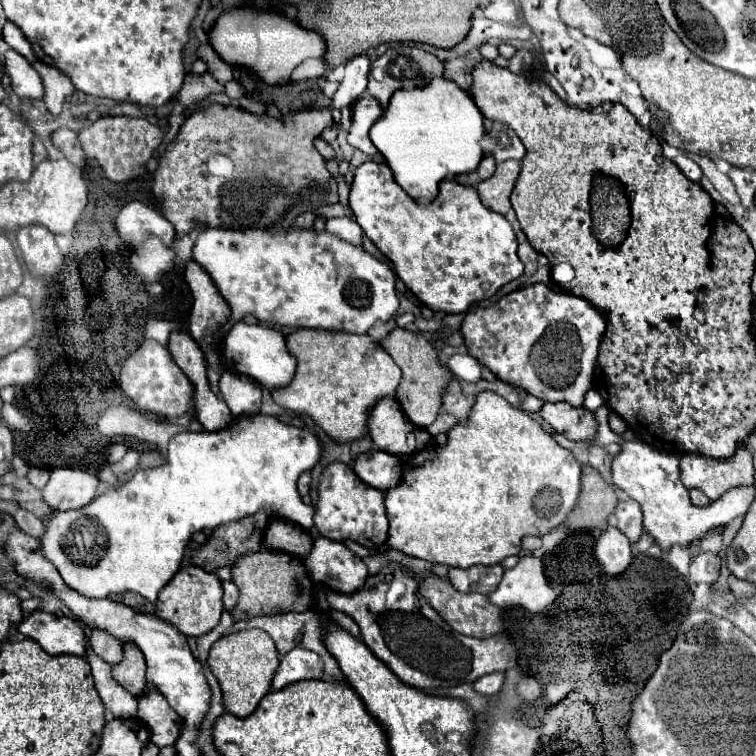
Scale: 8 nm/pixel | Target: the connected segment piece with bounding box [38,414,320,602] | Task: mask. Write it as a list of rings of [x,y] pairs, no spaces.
[[[244,416],[240,422],[218,432],[180,432],[170,440],[168,458],[162,466],[134,472],[118,490],[106,490],[80,510],[52,510],[44,516],[44,534],[38,538],[40,554],[56,566],[70,588],[84,596],[106,598],[108,594],[136,592],[156,602],[158,592],[180,570],[184,550],[196,532],[204,532],[206,528],[216,530],[218,526],[238,522],[256,512],[266,512],[270,518],[284,518],[310,530],[314,524],[314,508],[302,502],[296,482],[298,476],[314,468],[318,460],[318,438],[304,428],[282,424],[274,416]]]

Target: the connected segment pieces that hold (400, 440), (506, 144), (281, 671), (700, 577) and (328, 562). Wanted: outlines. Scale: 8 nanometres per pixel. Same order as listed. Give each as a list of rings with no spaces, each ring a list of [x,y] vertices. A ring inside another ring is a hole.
[[[386,398],[372,410],[368,428],[374,444],[394,456],[416,454],[424,450],[432,438],[424,428],[408,422],[396,398]]]
[[[494,124],[490,130],[490,138],[494,140],[494,148],[492,154],[496,158],[496,162],[504,162],[508,158],[512,160],[522,160],[526,154],[524,144],[520,142],[520,138],[516,136],[514,130],[510,130],[504,124]]]
[[[294,648],[280,658],[280,666],[272,680],[272,690],[282,690],[286,684],[300,680],[326,680],[322,658],[306,648]]]
[[[704,552],[692,560],[688,580],[694,584],[700,584],[700,582],[714,584],[718,580],[718,572],[720,572],[720,558],[712,552]]]
[[[324,536],[314,540],[312,552],[304,564],[316,582],[322,582],[330,590],[338,590],[342,594],[360,590],[368,576],[368,568],[360,558],[356,558],[342,542],[328,540]]]

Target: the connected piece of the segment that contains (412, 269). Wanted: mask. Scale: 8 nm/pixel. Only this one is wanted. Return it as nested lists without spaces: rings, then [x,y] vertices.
[[[364,162],[356,168],[354,180],[350,184],[350,208],[364,234],[394,264],[394,270],[402,278],[402,282],[416,294],[422,304],[426,304],[434,312],[466,312],[468,306],[494,296],[504,284],[522,276],[524,266],[516,254],[518,242],[512,232],[512,224],[504,216],[488,210],[480,202],[476,188],[462,186],[454,180],[444,180],[434,202],[418,204],[408,198],[408,194],[404,194],[400,186],[396,186],[386,164]]]

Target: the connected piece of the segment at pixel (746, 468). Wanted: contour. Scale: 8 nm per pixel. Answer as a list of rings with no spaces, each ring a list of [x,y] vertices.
[[[746,442],[736,446],[736,452],[730,458],[708,458],[692,452],[684,452],[680,458],[680,478],[686,488],[700,488],[708,498],[720,498],[726,490],[738,486],[754,484],[755,469],[753,466],[752,452]]]

